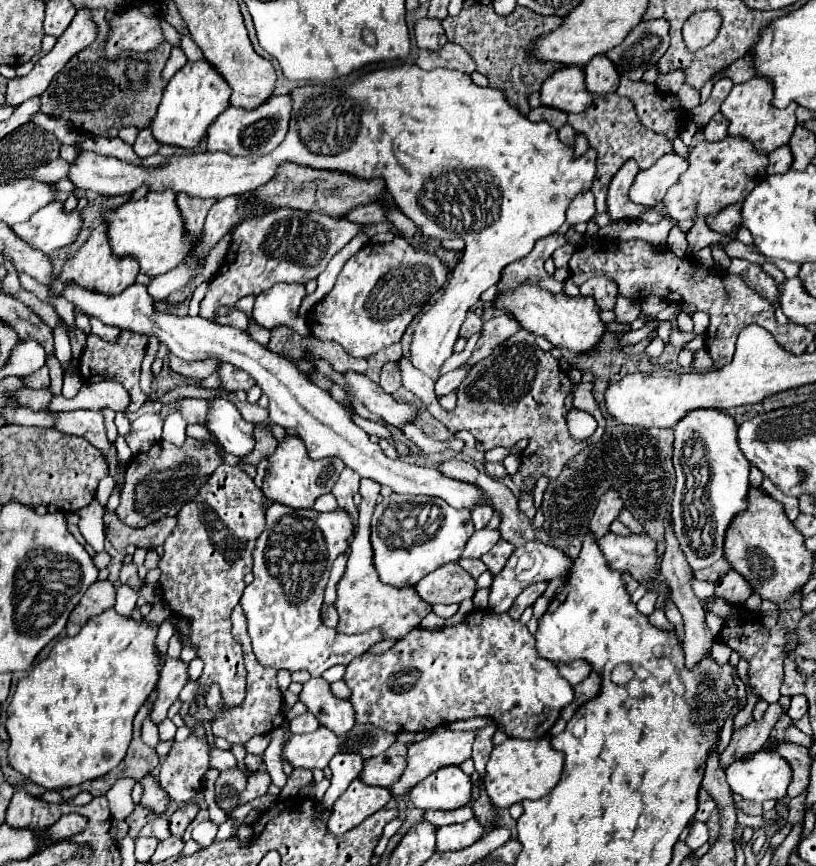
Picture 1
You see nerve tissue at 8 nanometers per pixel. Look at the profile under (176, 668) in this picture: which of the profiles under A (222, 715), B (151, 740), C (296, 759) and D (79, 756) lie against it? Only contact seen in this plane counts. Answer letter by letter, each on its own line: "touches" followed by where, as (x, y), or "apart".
A: apart
B: touches (151, 720)
C: apart
D: touches (158, 677)

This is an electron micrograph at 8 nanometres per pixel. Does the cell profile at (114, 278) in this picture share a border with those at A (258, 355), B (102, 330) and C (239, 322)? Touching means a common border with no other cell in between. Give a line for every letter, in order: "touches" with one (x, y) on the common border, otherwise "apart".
A: touches (94, 290)
B: apart
C: apart

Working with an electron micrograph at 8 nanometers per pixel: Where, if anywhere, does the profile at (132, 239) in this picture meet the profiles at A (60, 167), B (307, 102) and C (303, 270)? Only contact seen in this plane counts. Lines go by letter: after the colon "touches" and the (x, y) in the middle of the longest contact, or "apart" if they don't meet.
A: apart
B: touches (164, 189)
C: apart

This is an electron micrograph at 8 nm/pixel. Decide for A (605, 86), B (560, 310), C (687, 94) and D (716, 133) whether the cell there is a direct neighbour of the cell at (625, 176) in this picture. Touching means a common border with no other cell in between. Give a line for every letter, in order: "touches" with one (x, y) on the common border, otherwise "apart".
A: apart
B: apart
C: apart
D: apart

